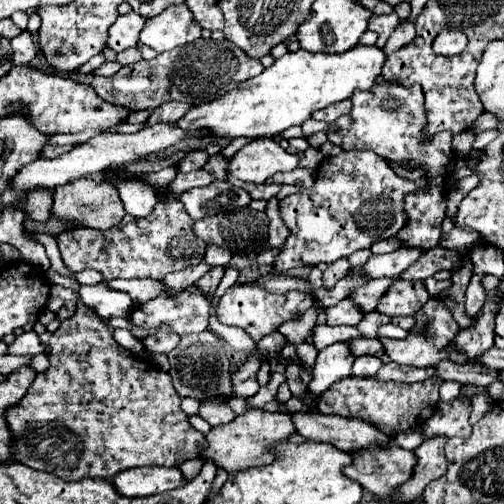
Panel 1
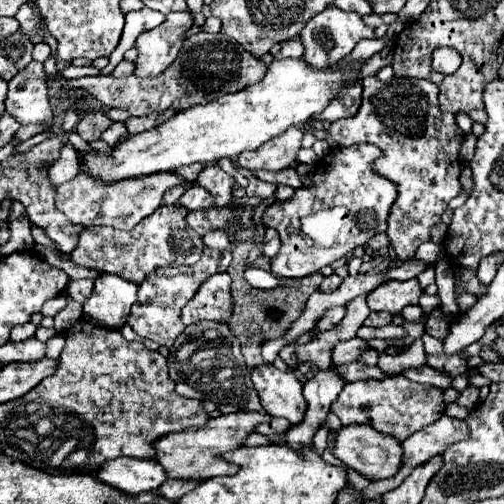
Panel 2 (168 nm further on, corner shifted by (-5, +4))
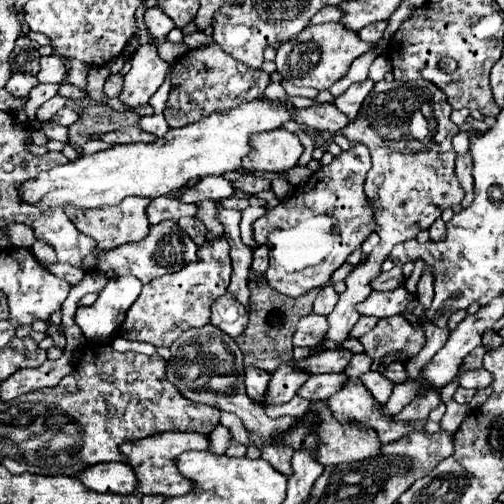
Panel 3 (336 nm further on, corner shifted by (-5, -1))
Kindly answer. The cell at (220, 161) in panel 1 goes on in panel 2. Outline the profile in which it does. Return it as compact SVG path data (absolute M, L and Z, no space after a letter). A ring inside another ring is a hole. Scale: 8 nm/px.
M208 165L200 171L198 175L198 185L202 185L204 189L208 189L214 195L214 203L216 207L232 207L232 185L234 185L234 177L228 175L226 171L222 171L222 167L216 165Z

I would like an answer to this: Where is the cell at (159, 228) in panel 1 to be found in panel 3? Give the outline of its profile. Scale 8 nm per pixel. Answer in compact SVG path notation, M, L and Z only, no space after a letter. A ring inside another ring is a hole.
M166 220L162 224L150 226L150 232L144 240L130 242L130 244L114 248L110 252L104 252L100 256L98 270L104 272L104 274L112 274L112 276L132 274L132 276L140 278L144 284L148 284L154 278L176 272L176 270L184 268L188 262L194 262L196 260L196 250L198 250L198 246L188 238L188 234L176 222Z

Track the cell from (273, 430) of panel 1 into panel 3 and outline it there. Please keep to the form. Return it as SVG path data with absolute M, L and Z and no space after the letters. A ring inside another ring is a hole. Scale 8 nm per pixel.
M164 432L158 436L134 440L134 444L122 444L122 454L138 476L138 494L160 494L160 496L182 496L188 494L194 484L180 476L174 458L186 450L208 450L208 436L198 432Z

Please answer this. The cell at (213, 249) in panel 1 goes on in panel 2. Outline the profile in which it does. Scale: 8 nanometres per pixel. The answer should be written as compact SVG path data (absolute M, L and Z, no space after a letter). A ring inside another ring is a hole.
M210 231L210 233L206 233L204 235L204 243L206 243L206 247L210 247L210 249L218 249L218 251L226 251L226 249L230 249L230 241L228 241L228 235L226 235L226 231Z

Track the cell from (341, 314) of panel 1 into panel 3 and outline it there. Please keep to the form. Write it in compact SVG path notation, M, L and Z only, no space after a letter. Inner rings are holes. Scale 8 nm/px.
M310 314L310 316L306 316L306 318L302 318L298 322L298 328L296 328L294 336L292 336L292 342L294 342L294 346L316 348L324 340L326 330L328 330L326 316Z

